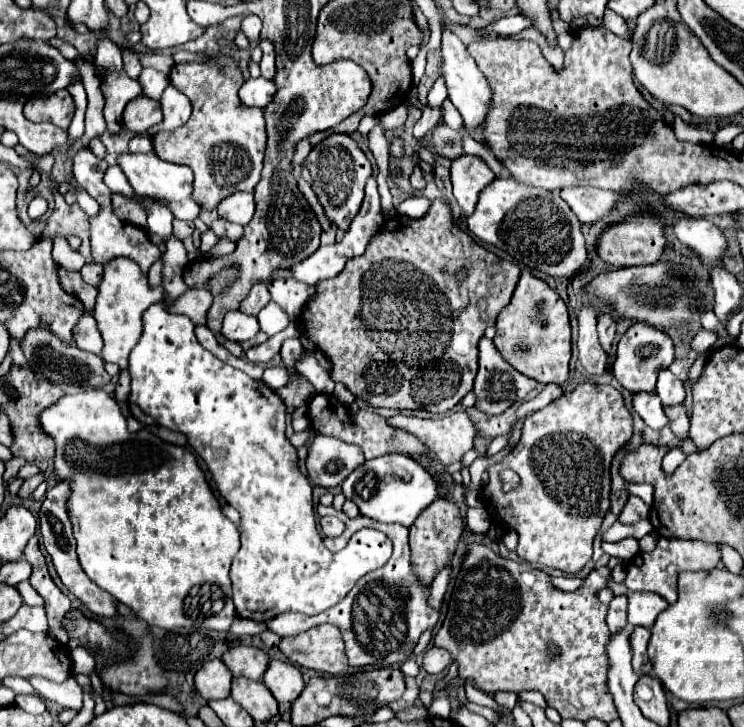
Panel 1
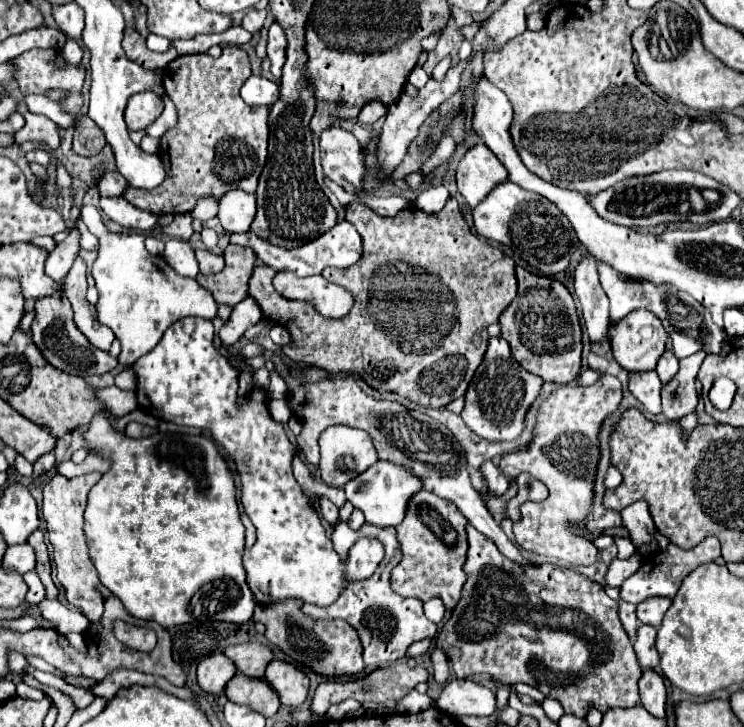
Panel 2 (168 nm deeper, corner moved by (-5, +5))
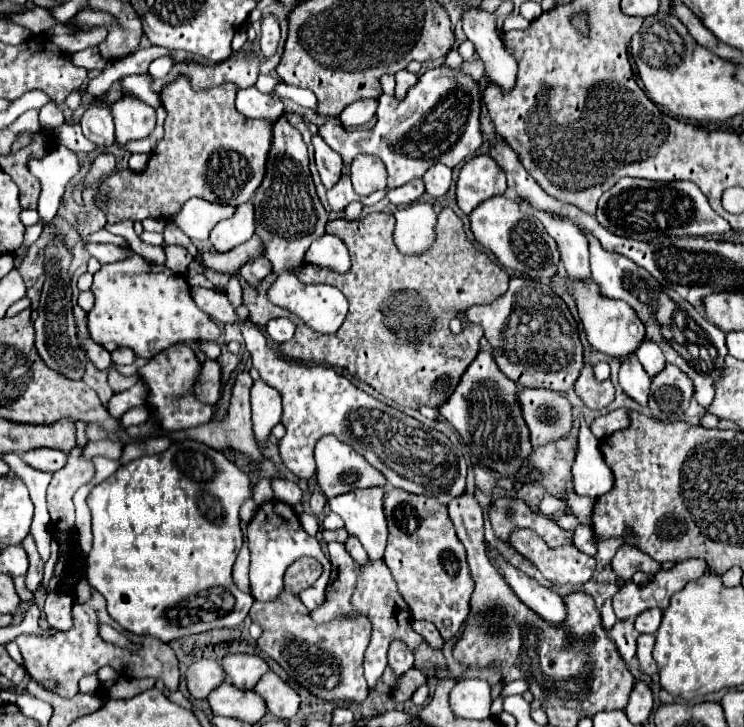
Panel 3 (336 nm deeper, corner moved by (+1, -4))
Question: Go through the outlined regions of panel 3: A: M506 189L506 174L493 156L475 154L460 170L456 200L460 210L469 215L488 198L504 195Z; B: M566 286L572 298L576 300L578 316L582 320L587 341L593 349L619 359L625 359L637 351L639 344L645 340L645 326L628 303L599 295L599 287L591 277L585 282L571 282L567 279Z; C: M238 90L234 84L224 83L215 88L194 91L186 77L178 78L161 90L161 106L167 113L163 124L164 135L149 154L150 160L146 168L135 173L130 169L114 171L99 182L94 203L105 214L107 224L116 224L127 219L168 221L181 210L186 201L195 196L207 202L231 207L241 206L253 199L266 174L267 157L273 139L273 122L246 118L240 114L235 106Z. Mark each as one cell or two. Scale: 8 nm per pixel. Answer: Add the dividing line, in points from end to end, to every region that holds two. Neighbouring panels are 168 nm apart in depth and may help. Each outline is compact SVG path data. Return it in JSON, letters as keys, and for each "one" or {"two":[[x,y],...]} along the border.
{"A":"one","B":"one","C":"one"}

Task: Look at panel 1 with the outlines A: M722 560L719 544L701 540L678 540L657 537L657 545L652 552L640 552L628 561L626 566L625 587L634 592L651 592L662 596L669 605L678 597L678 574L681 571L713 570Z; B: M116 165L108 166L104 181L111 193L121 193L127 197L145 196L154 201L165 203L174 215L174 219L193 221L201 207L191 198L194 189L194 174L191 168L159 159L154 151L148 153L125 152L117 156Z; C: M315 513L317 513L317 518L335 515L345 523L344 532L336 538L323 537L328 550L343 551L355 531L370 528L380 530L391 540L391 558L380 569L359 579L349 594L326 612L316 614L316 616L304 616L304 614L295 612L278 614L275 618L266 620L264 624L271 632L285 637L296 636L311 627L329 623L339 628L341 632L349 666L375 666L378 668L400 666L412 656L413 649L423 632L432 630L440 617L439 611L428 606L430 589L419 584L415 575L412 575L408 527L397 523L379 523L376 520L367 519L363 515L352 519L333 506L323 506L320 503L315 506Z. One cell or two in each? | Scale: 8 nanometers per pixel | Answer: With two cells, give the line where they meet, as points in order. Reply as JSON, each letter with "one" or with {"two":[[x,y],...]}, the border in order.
{"A":"one","B":{"two":[[116,164],[127,180],[136,196]]},"C":"one"}

